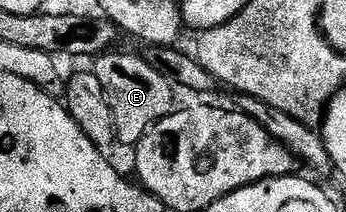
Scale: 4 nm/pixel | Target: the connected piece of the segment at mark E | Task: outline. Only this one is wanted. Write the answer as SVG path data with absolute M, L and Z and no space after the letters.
M114 49L93 60L92 72L99 79L106 95L108 105L111 107L112 117L115 119L115 140L119 144L130 143L137 145L139 141L161 119L175 110L175 88L148 65L148 61L141 55L129 55L123 49Z

